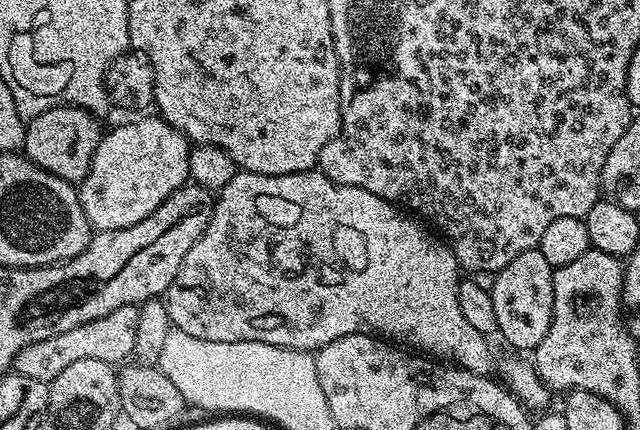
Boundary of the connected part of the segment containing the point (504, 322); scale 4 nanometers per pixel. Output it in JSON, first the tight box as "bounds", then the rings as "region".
{"bounds":[493,248,555,351],"region":[[[540,248],[523,251],[523,255],[515,255],[507,267],[496,273],[495,287],[493,288],[493,302],[495,303],[495,319],[497,320],[497,333],[505,336],[509,345],[514,345],[514,350],[532,351],[537,344],[547,335],[553,318],[553,270],[555,266],[543,259]]]}

